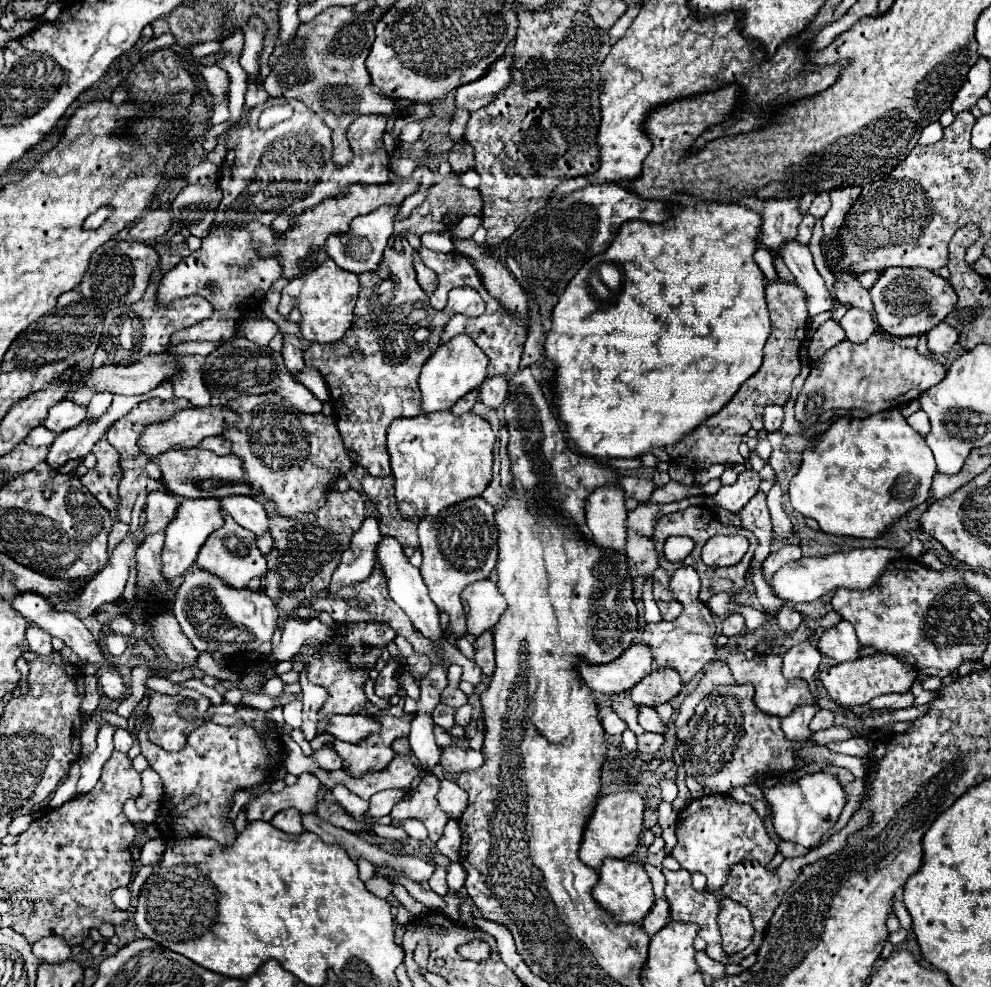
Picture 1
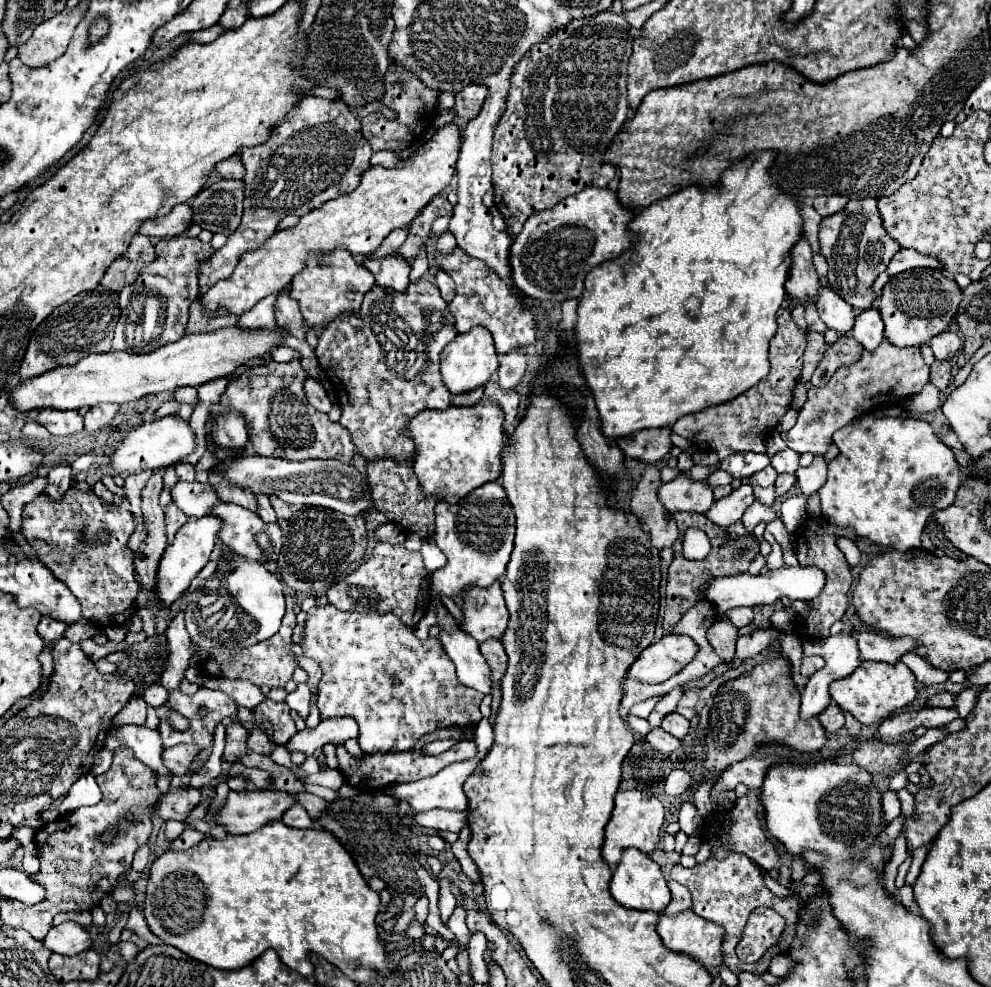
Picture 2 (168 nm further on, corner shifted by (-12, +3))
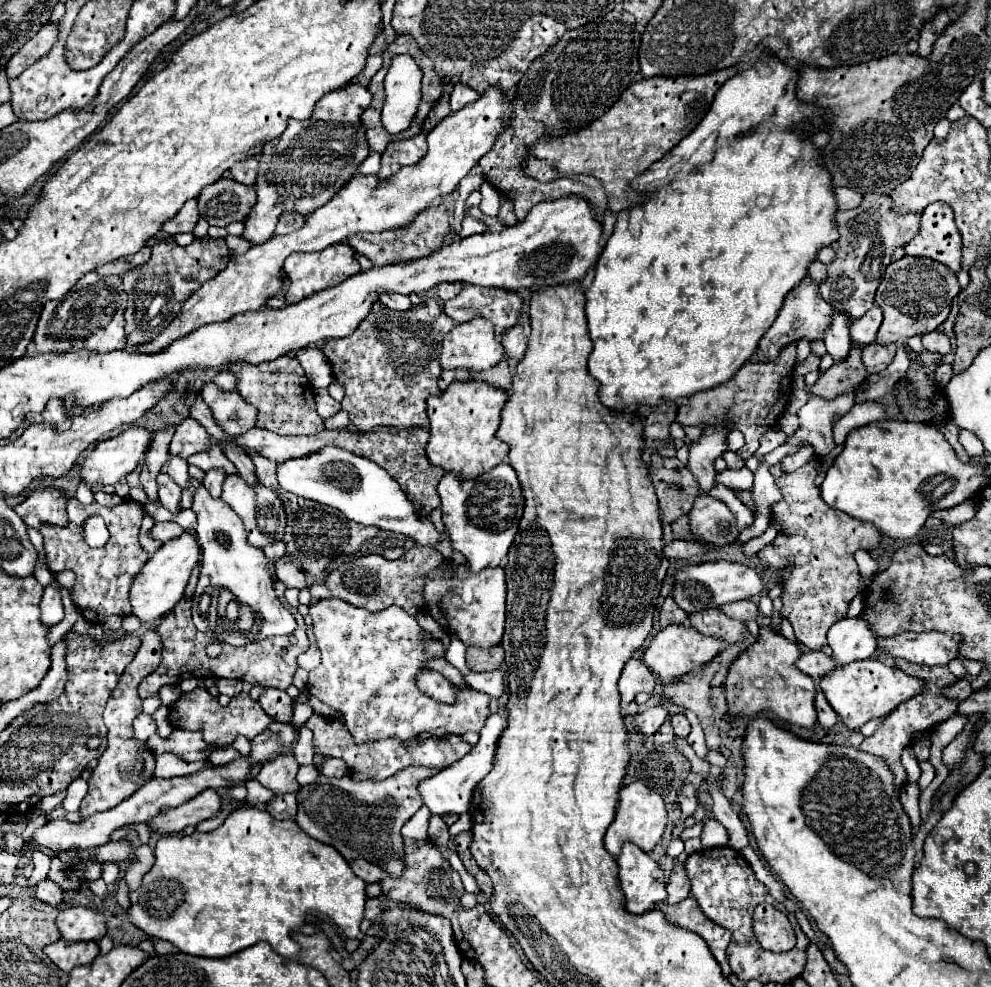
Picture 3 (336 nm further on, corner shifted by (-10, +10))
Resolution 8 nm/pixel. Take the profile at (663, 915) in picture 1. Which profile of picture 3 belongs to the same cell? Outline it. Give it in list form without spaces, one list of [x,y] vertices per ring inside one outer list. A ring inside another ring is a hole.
[[[679,865],[671,877],[669,877],[669,883],[667,883],[667,903],[669,905],[675,905],[679,903],[683,897],[689,897],[689,879],[685,875],[685,869],[683,865]]]

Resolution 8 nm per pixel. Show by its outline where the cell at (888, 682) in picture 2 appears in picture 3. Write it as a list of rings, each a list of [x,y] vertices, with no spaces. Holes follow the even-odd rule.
[[[869,657],[869,659],[849,663],[845,667],[833,669],[821,679],[819,687],[825,693],[831,707],[835,709],[835,713],[841,717],[841,721],[849,729],[859,729],[869,719],[889,715],[899,703],[917,695],[923,683],[917,677],[903,673],[899,667],[891,667],[875,657]]]

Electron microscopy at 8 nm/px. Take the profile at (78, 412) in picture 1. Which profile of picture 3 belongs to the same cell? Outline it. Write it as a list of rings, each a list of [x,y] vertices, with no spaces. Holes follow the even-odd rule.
[[[59,399],[49,401],[45,411],[41,413],[41,417],[43,417],[45,423],[49,423],[49,425],[53,425],[57,429],[67,427],[67,411],[65,411],[65,407],[63,407],[63,403]]]

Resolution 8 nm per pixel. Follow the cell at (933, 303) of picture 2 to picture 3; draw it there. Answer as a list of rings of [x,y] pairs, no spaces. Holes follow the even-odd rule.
[[[903,257],[891,263],[879,283],[875,303],[883,309],[883,323],[877,333],[881,345],[905,341],[913,335],[935,331],[949,315],[951,301],[961,291],[955,273],[939,261],[923,257]]]

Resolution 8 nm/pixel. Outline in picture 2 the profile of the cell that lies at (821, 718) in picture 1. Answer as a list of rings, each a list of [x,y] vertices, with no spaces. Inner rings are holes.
[[[829,704],[817,718],[827,732],[835,732],[835,730],[843,728],[843,724],[845,724],[845,716],[843,716],[841,708],[835,704]]]

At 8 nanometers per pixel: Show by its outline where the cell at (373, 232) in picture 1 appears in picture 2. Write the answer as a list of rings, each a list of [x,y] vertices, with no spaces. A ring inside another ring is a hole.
[[[389,256],[379,262],[363,262],[363,266],[375,276],[377,286],[383,290],[393,290],[393,292],[407,292],[409,286],[409,270],[411,266],[405,266],[403,258]]]

